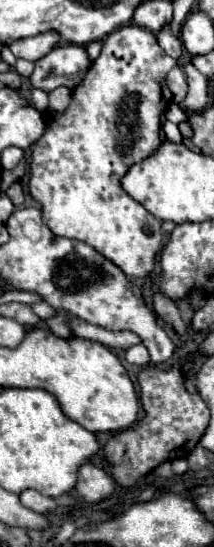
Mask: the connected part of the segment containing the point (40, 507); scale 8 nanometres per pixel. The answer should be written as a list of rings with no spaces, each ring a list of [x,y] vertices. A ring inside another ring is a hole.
[[[25,489],[23,493],[19,493],[19,499],[27,509],[31,509],[35,513],[49,513],[49,511],[53,511],[57,507],[53,497],[45,497],[35,489]]]

